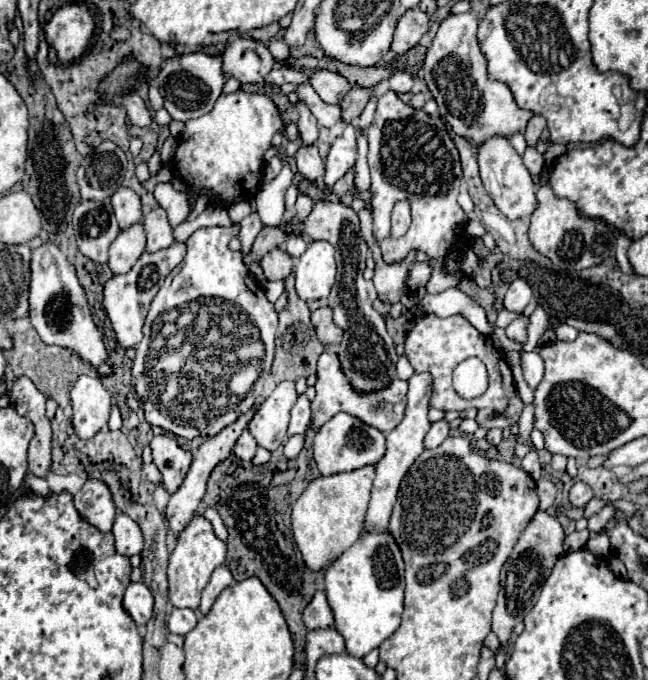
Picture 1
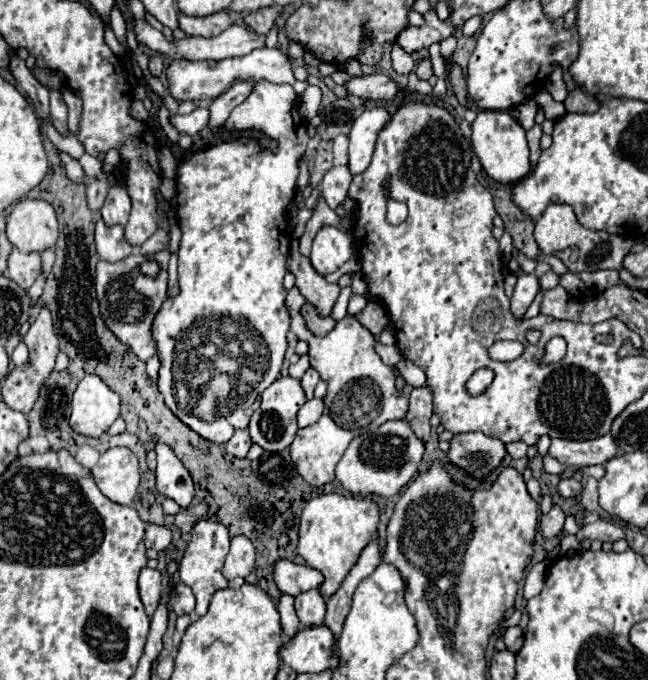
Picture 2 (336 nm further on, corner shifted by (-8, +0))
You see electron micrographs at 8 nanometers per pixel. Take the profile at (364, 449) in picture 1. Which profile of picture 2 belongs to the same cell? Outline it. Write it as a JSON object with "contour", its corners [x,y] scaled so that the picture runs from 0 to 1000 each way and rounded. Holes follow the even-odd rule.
{"contour":[[[627,618],[593,621],[580,632],[559,638],[540,650],[519,685],[519,706],[543,726],[611,729],[645,694],[654,671],[654,650],[642,644]]]}

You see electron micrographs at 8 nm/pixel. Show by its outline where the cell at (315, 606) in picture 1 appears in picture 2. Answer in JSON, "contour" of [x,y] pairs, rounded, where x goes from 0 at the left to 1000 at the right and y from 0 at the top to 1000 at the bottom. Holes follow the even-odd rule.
{"contour":[[[429,821],[423,826],[423,856],[426,862],[448,874],[460,876],[469,868],[491,865],[497,859],[497,844],[478,832],[463,832],[444,821]]]}

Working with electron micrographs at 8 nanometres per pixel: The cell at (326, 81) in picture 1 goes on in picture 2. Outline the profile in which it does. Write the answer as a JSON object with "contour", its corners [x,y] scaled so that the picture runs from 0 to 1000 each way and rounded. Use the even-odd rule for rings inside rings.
{"contour":[[[568,109],[556,115],[540,115],[534,121],[534,132],[559,147],[583,147],[583,150],[599,150],[608,147],[620,129],[599,112],[593,109]]]}

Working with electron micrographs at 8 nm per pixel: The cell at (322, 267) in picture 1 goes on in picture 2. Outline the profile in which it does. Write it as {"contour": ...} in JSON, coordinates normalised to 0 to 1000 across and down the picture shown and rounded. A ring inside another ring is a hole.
{"contour":[[[500,332],[485,350],[478,385],[491,403],[503,406],[525,394],[540,376],[546,376],[546,353],[537,341],[515,332]]]}

